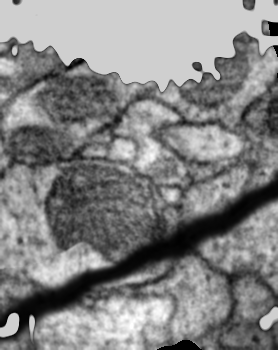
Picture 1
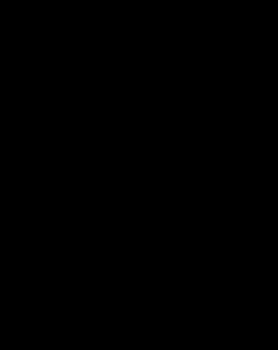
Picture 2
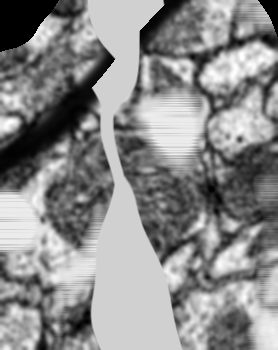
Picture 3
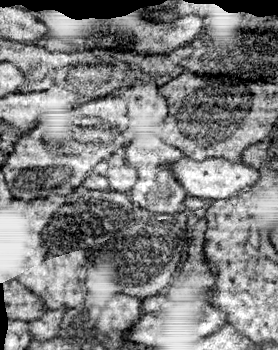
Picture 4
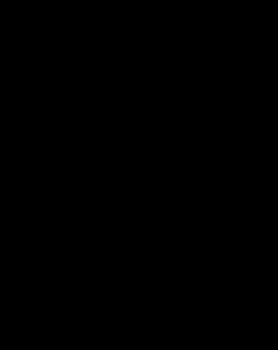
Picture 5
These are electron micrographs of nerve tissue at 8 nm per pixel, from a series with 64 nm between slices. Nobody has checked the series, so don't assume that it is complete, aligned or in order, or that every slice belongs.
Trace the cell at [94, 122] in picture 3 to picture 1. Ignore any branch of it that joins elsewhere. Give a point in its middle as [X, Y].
[93, 151]

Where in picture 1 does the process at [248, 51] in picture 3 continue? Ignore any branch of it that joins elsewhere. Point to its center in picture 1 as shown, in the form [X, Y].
[203, 144]

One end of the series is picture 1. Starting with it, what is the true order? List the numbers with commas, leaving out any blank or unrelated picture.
1, 4, 3

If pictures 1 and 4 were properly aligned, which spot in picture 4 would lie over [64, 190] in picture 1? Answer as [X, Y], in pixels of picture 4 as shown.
[59, 224]

